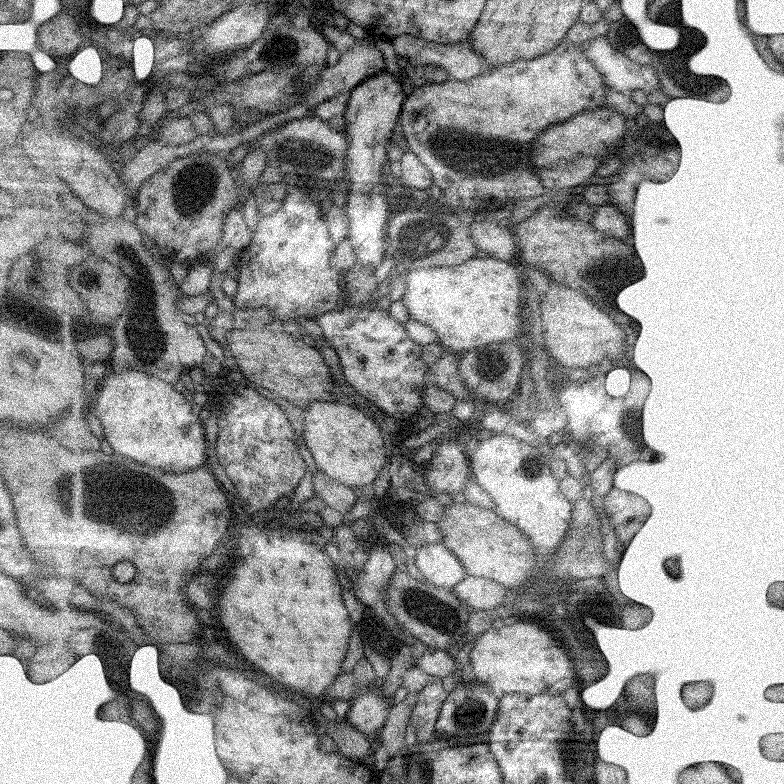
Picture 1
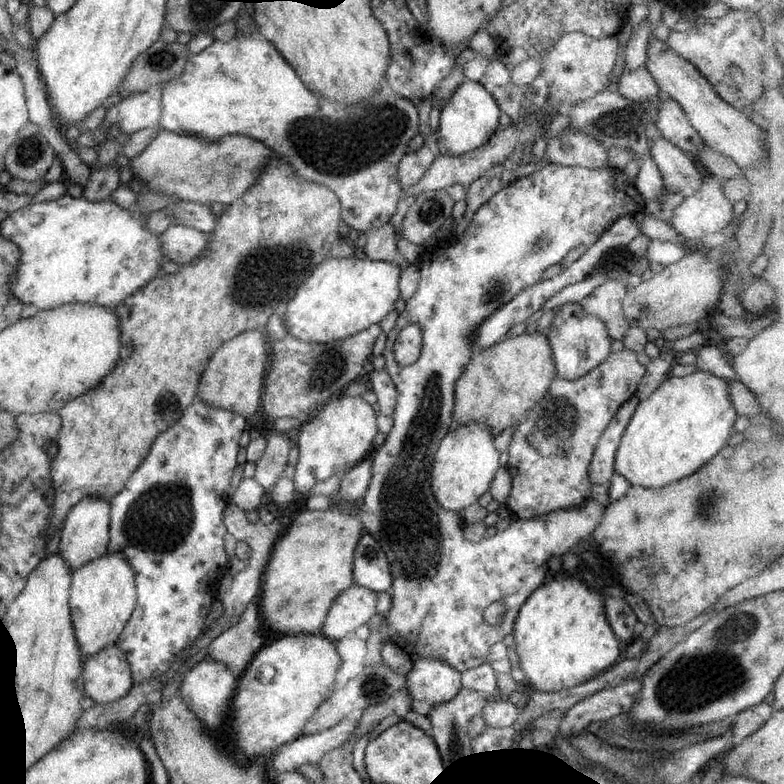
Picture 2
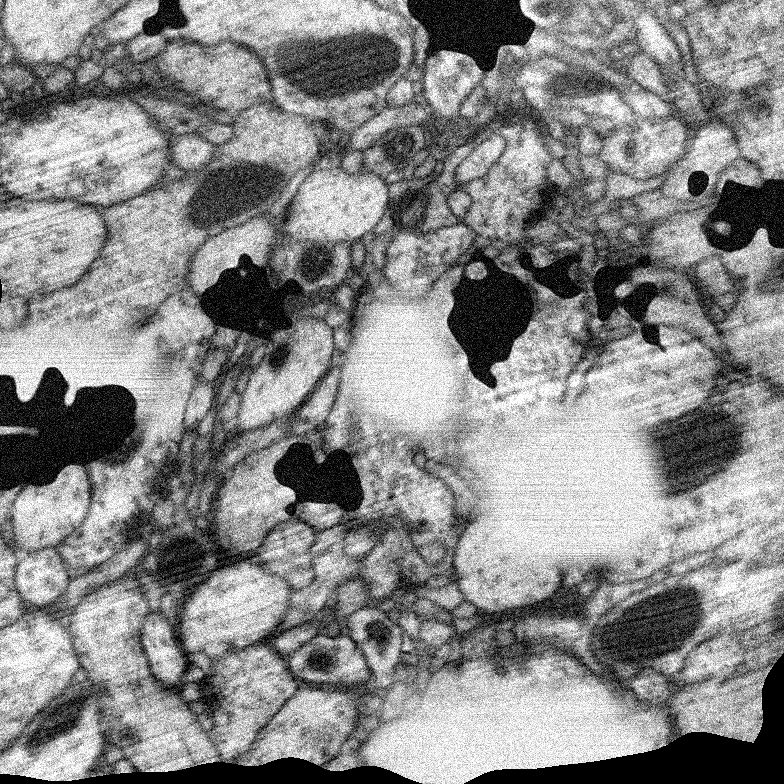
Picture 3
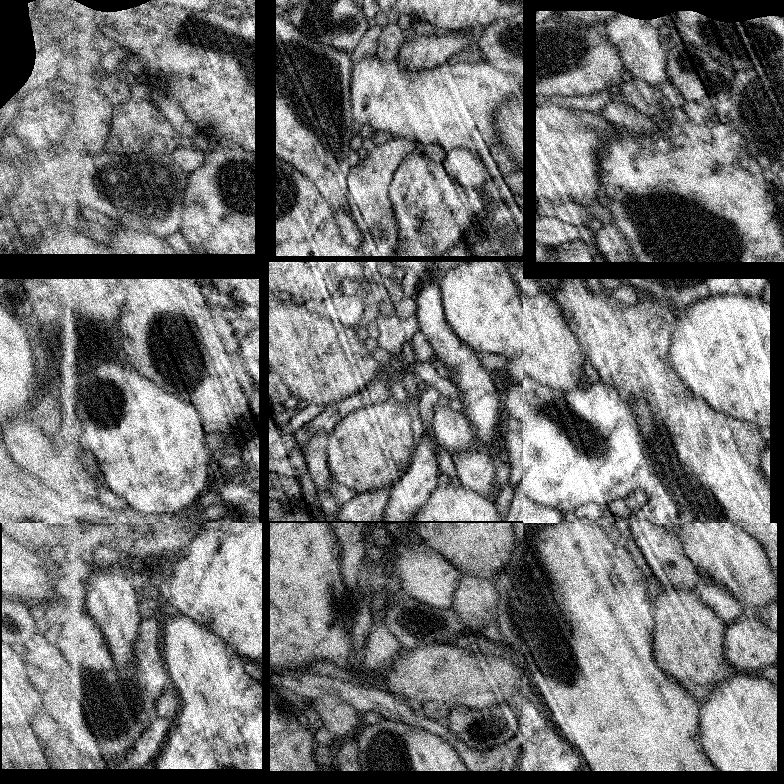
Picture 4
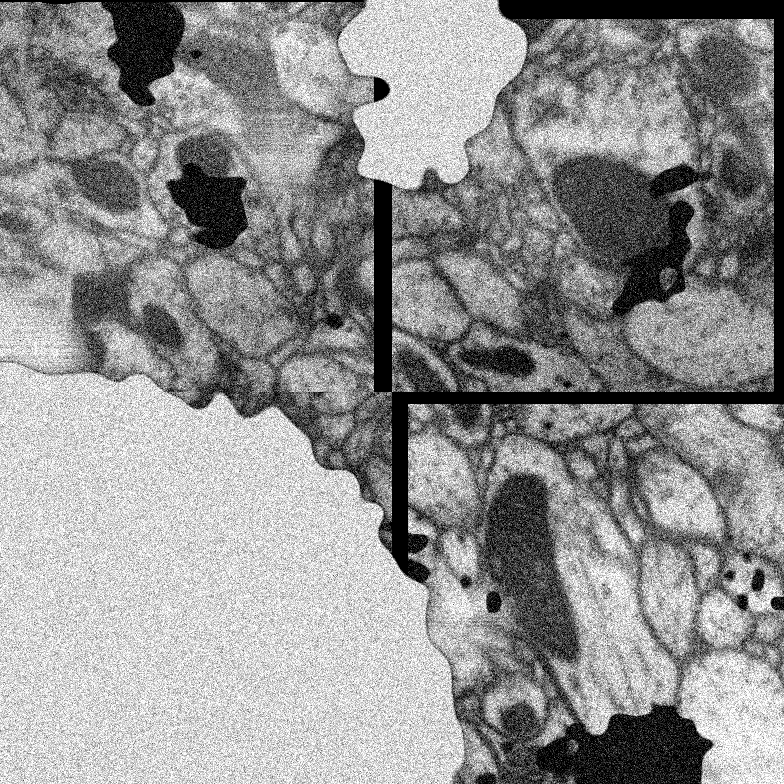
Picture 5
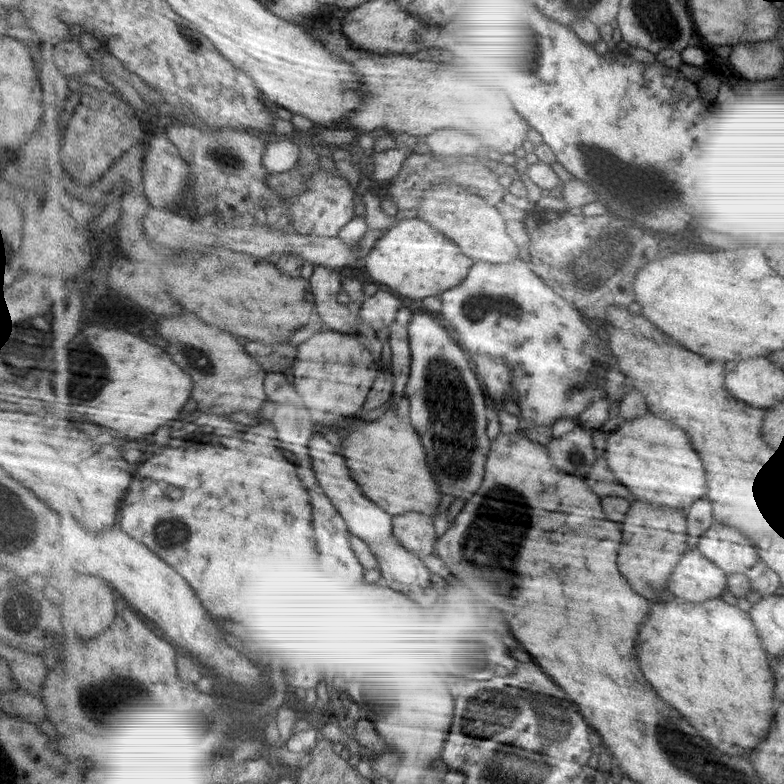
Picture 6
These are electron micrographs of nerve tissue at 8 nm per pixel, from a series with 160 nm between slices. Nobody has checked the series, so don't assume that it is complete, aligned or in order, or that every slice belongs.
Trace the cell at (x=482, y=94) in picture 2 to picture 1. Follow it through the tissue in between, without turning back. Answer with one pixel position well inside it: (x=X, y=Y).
(x=374, y=110)

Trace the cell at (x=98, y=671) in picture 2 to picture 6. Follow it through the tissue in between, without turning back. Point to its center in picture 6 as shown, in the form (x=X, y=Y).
(x=698, y=579)

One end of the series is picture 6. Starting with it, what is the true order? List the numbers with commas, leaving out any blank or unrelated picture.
6, 5, 4, 1, 3, 2

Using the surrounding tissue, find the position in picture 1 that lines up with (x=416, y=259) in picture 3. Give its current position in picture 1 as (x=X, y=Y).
(x=364, y=353)

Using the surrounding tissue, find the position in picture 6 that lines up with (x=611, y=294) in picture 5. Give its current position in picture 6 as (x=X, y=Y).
(x=636, y=263)

